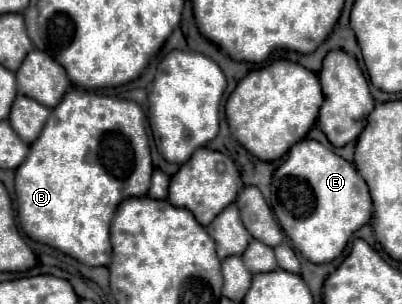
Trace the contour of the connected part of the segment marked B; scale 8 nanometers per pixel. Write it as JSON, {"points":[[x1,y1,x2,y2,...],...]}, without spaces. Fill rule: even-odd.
{"points":[[74,88,66,92,56,108,52,108,40,138,30,144,28,158,16,170,16,212,20,228,32,240,48,244,86,266,108,266,112,258,112,216,122,200,148,192,152,170,142,108,132,100]]}

